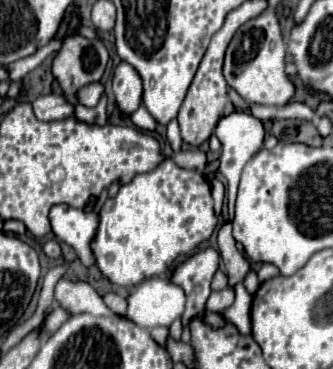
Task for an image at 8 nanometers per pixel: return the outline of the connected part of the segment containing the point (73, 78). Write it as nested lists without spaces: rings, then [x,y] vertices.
[[[72,20],[70,22],[70,34],[66,36],[66,40],[64,40],[64,44],[62,44],[62,48],[60,48],[60,52],[56,54],[56,58],[54,58],[54,62],[52,62],[52,74],[56,76],[56,80],[60,82],[60,86],[62,86],[62,90],[64,90],[64,94],[66,94],[66,100],[72,100],[72,104],[76,104],[76,118],[78,120],[84,120],[84,122],[88,122],[88,124],[94,124],[96,122],[96,112],[94,112],[94,108],[84,108],[82,104],[78,104],[78,100],[76,100],[76,92],[82,88],[82,86],[86,86],[86,84],[90,84],[90,82],[96,82],[96,80],[100,80],[102,78],[102,74],[104,74],[104,70],[106,70],[106,66],[108,66],[108,50],[106,50],[106,46],[104,46],[104,42],[102,40],[86,40],[86,38],[82,38],[82,36],[78,36],[78,34],[74,34],[74,26],[76,22]]]

